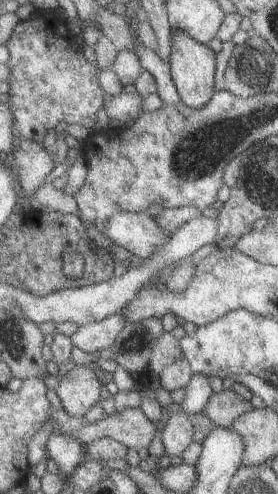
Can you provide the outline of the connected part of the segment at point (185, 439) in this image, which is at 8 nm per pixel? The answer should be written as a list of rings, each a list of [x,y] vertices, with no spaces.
[[[169,412],[159,424],[164,453],[170,457],[181,457],[182,452],[194,441],[194,428],[190,416],[180,412]]]

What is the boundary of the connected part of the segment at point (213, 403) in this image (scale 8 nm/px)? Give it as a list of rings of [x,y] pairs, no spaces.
[[[230,389],[222,390],[218,394],[213,393],[204,409],[200,411],[212,421],[214,426],[231,428],[236,418],[252,408],[251,402]]]

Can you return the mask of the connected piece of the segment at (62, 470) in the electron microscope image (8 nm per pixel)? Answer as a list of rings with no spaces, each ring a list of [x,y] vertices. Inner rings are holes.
[[[53,432],[46,442],[45,450],[47,457],[56,462],[58,474],[64,478],[72,476],[74,470],[87,459],[82,442],[78,438],[74,438],[74,436],[68,436],[68,434],[56,434],[56,432]]]

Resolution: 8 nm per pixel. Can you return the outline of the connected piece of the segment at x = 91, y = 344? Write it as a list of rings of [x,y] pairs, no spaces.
[[[121,312],[104,318],[102,321],[95,321],[80,325],[70,336],[73,346],[85,353],[98,355],[102,350],[112,347],[120,330],[126,325]]]

